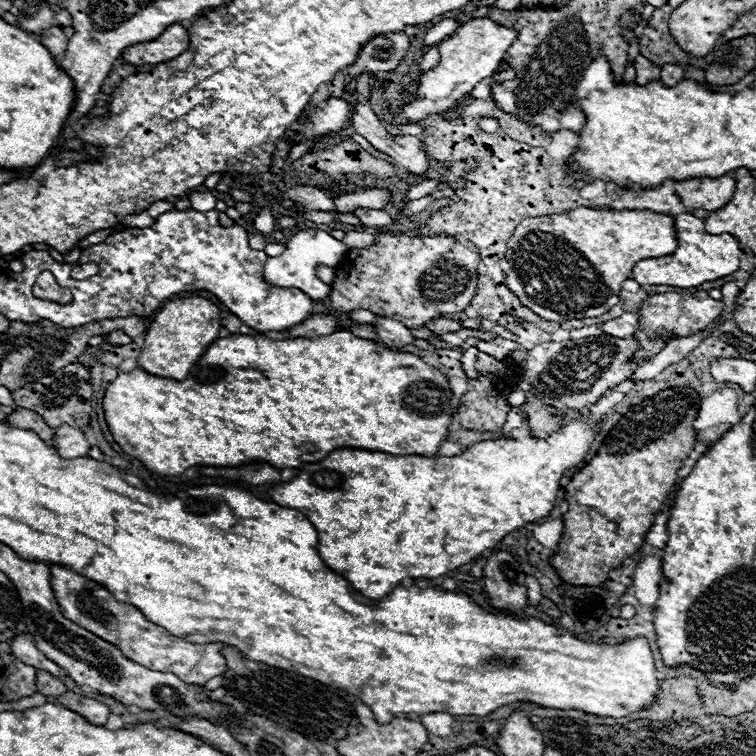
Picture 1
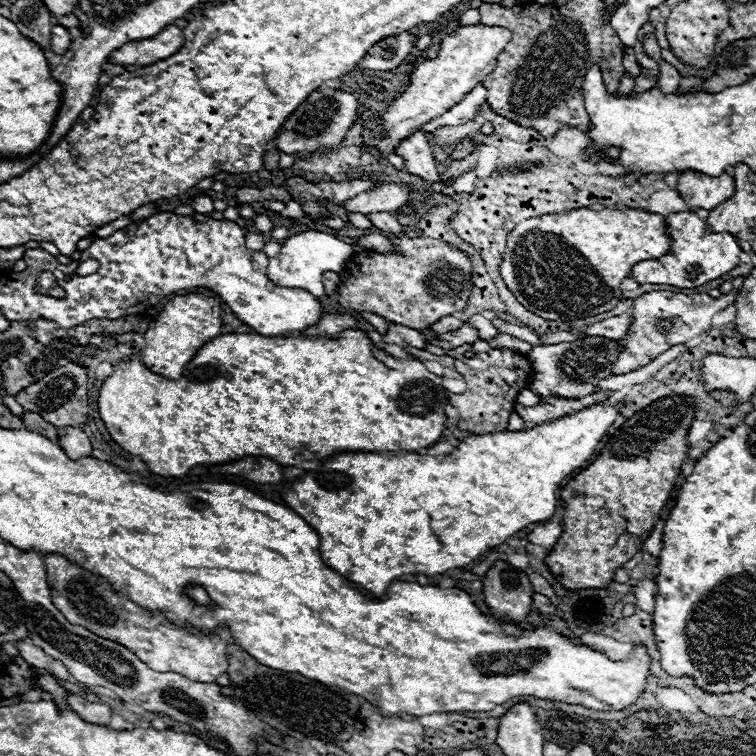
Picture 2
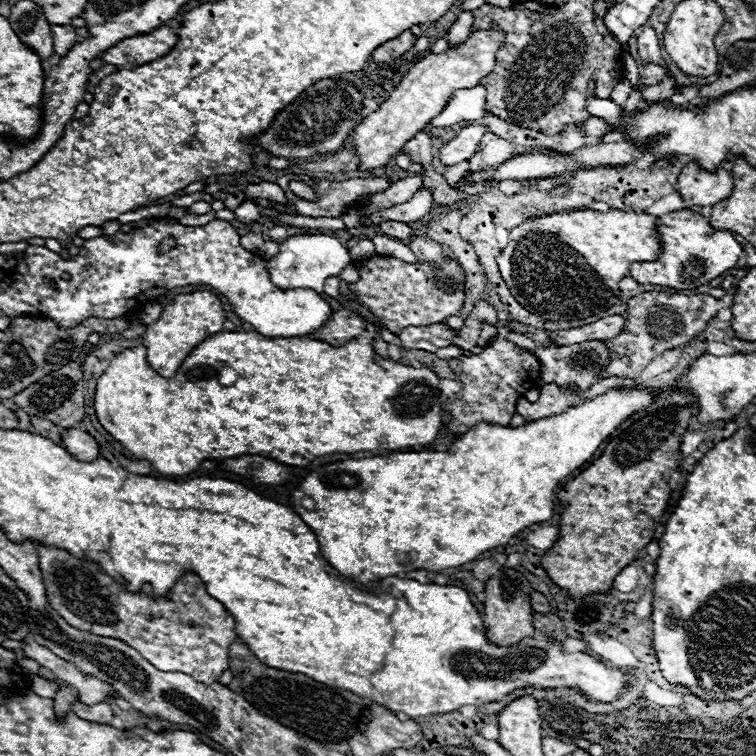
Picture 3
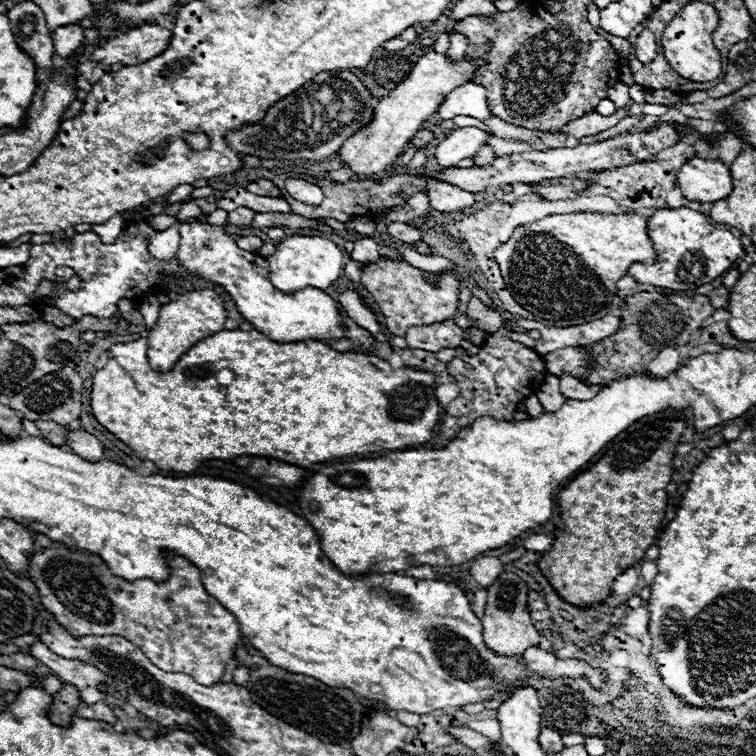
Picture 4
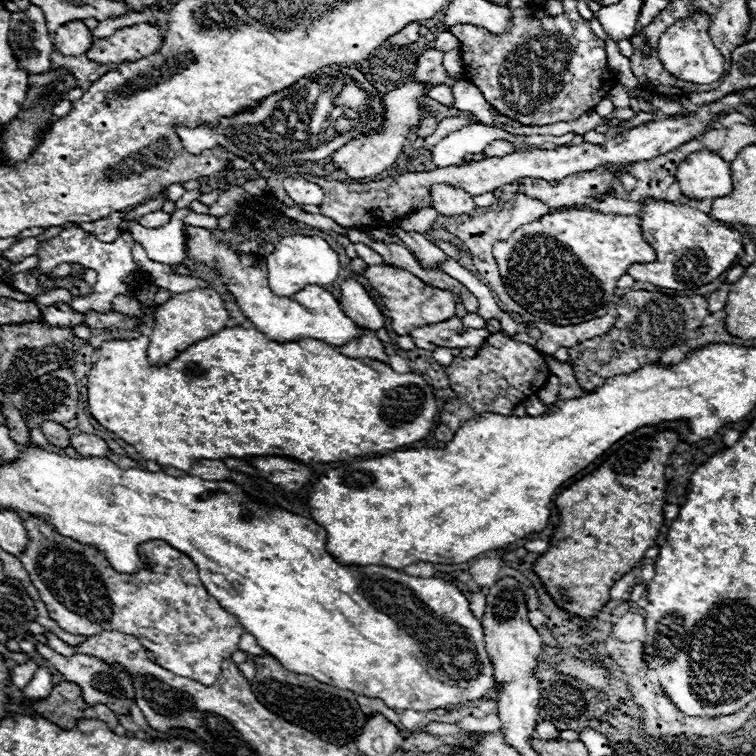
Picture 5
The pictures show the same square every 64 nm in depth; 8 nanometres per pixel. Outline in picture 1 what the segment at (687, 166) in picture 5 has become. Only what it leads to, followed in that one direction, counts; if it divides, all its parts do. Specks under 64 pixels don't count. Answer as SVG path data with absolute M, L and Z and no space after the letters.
M688 178L676 182L676 194L686 208L702 208L706 212L720 210L734 196L734 178Z

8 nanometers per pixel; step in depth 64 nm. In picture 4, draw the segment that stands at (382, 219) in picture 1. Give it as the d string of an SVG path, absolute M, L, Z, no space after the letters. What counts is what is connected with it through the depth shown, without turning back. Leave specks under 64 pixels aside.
M390 222L388 224L388 234L398 238L404 244L410 244L410 246L414 246L416 242L422 242L422 232L418 228L410 228L404 222Z

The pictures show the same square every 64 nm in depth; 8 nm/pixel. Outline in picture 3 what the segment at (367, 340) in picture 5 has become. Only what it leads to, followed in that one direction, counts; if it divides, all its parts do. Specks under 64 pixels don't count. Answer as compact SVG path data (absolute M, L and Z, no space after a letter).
M342 308L338 312L334 312L332 322L328 322L322 330L314 332L312 338L318 338L318 340L324 340L324 342L338 346L338 344L346 344L352 338L360 336L364 330L366 330L364 322L354 312Z

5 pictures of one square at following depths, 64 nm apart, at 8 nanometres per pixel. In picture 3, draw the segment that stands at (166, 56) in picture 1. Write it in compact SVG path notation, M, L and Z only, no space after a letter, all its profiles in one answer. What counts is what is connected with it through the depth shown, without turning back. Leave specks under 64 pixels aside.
M160 26L148 34L130 36L120 42L116 42L112 48L100 56L104 64L114 66L142 66L144 62L152 62L166 52L170 52L176 44L176 32L174 28Z

